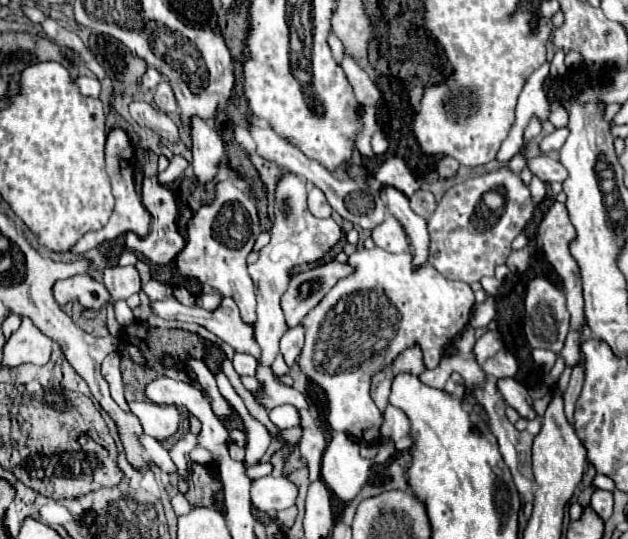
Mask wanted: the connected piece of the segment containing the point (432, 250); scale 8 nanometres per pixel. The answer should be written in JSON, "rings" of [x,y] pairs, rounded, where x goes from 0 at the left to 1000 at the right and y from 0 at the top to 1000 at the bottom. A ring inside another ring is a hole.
{"rings":[[[798,308],[782,323],[725,341],[709,356],[696,378],[696,390],[683,404],[683,490],[689,490],[709,516],[737,519],[744,527],[763,523],[769,512],[785,512],[788,494],[804,490],[807,475],[814,471],[814,449],[849,404],[849,390],[852,375],[842,345],[811,308]],[[782,353],[804,367],[804,378],[788,390],[769,378],[769,360]]]}

